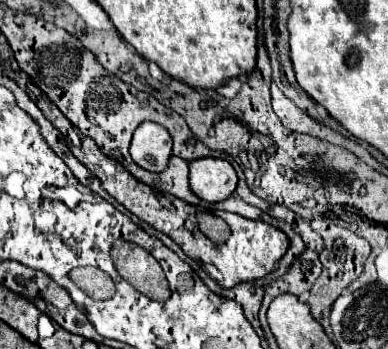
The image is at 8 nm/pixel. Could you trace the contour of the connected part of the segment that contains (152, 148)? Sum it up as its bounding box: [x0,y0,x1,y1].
[129,122,173,172]

